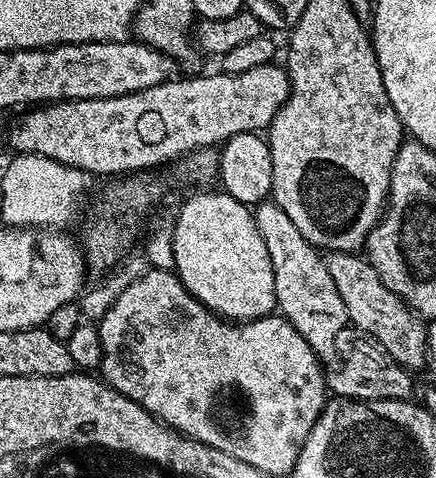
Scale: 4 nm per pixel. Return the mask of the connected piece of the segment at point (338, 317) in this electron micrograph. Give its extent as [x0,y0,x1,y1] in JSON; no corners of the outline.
[255,201,349,361]

